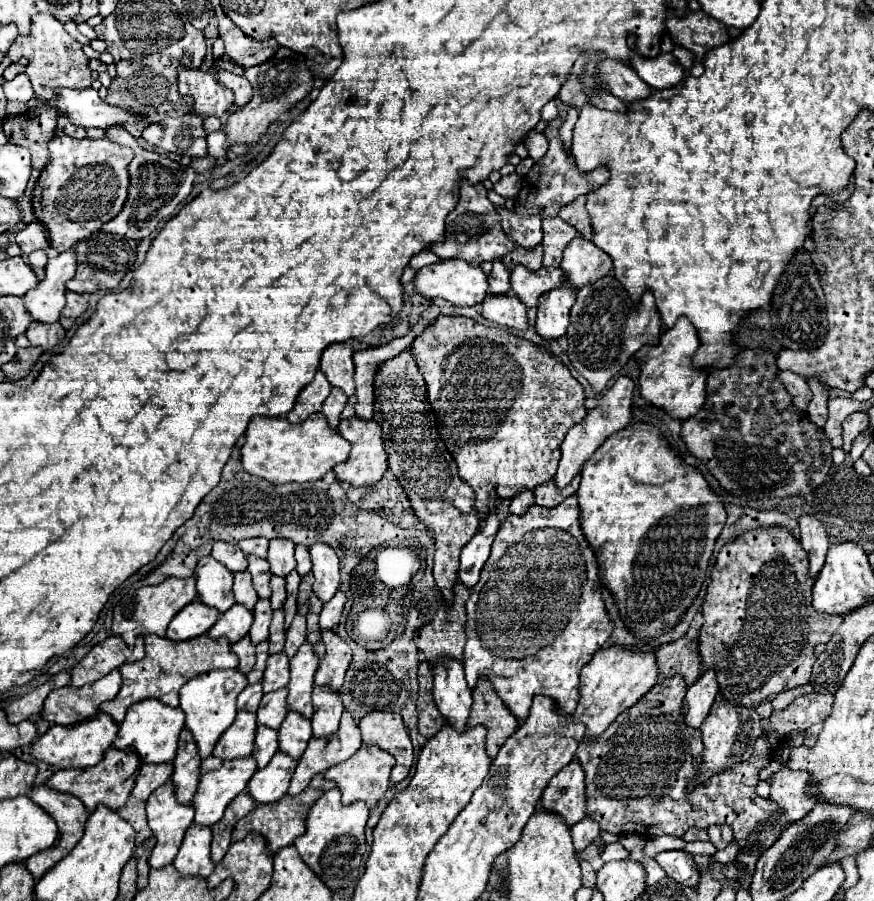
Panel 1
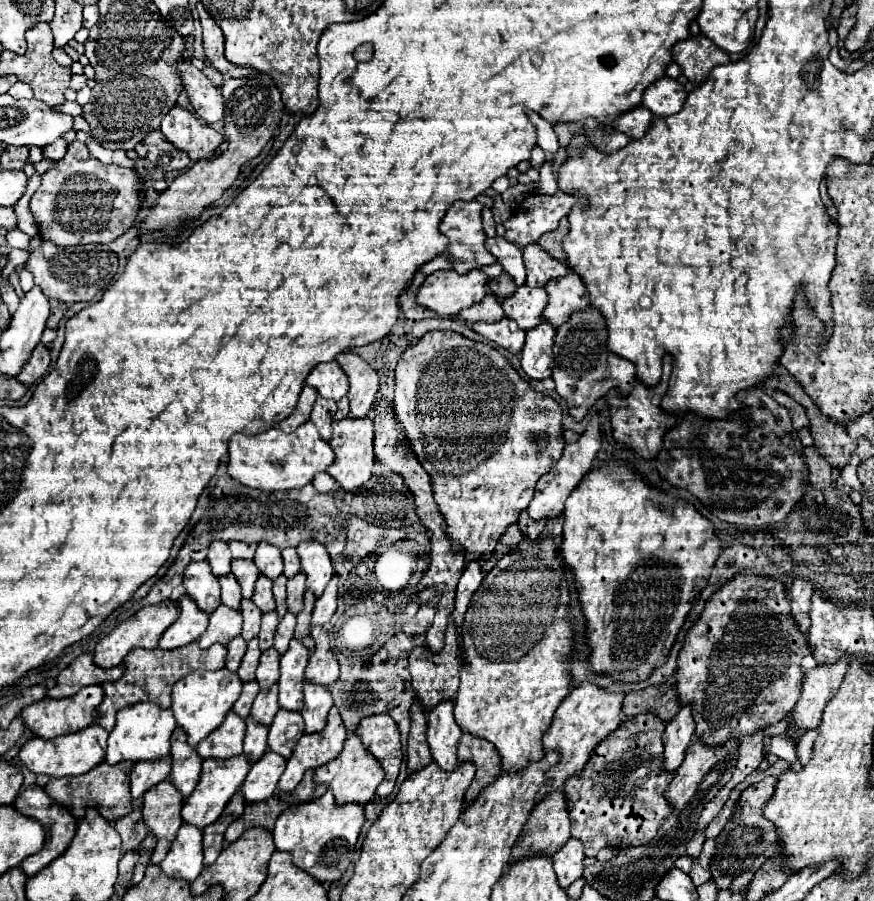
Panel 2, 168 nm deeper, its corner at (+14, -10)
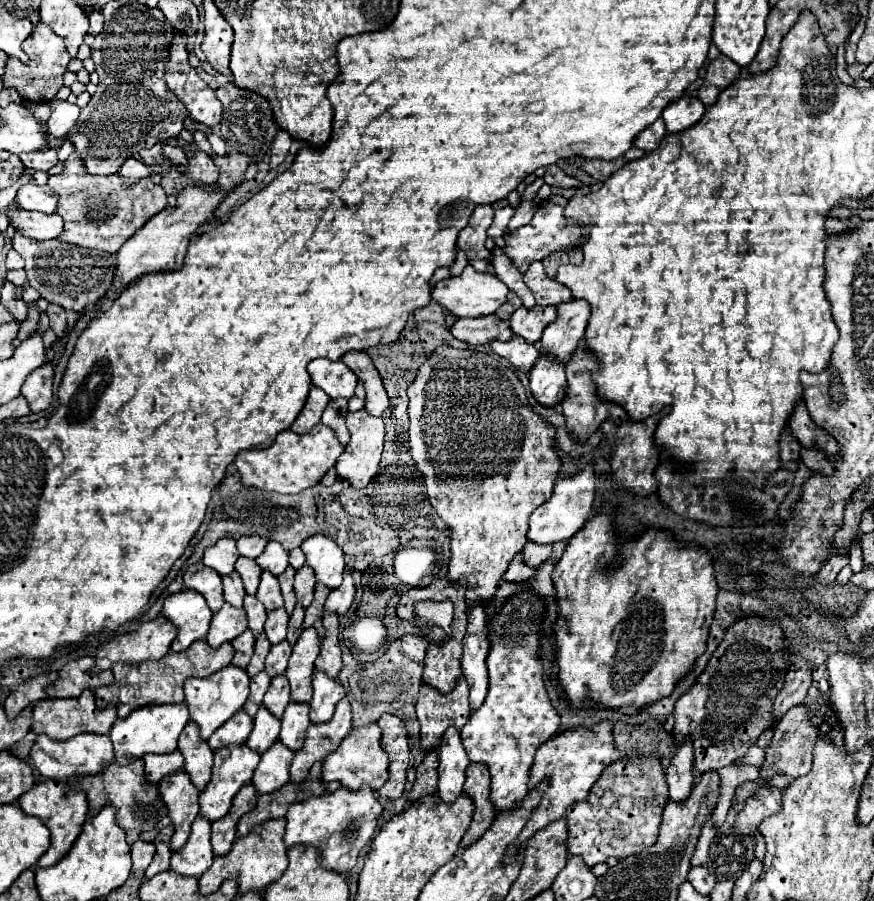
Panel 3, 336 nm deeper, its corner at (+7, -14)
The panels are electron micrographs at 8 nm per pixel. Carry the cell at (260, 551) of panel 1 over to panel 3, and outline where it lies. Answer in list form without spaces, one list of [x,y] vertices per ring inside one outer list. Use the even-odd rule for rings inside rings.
[[[242,536],[238,540],[238,550],[240,550],[240,556],[246,556],[246,558],[258,558],[262,554],[262,550],[266,548],[266,540],[260,538],[260,536]]]

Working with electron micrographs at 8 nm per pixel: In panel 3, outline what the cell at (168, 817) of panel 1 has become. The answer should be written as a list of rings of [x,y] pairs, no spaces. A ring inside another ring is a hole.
[[[180,768],[176,770],[176,774],[172,772],[160,780],[160,792],[164,802],[168,802],[168,816],[172,818],[172,824],[176,828],[170,846],[172,850],[180,850],[190,836],[190,826],[194,818],[200,814],[200,790],[190,782],[186,770]]]

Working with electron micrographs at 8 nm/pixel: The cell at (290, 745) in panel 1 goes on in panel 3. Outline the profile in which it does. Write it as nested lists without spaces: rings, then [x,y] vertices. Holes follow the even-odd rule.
[[[290,702],[286,706],[286,712],[282,716],[282,730],[280,730],[280,742],[284,742],[290,750],[300,750],[304,744],[304,732],[310,726],[308,718],[308,704],[298,704]]]

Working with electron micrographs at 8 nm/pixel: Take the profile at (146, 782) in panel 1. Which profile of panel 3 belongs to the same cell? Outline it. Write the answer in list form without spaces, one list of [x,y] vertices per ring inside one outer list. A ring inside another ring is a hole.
[[[174,750],[170,754],[160,754],[160,756],[146,754],[144,762],[146,762],[146,772],[148,772],[150,782],[160,782],[164,776],[168,776],[170,772],[184,766],[184,758],[182,758],[180,750]]]

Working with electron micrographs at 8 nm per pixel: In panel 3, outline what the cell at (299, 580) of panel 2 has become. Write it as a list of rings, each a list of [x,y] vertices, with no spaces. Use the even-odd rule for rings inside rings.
[[[304,564],[300,570],[296,570],[296,578],[294,578],[294,592],[296,592],[296,598],[302,606],[310,606],[312,602],[312,596],[314,596],[314,584],[316,584],[316,578],[314,578],[314,570]]]

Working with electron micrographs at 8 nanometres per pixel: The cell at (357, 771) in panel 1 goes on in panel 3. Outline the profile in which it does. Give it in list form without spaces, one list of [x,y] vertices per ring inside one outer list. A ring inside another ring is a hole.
[[[368,724],[368,726],[360,726],[360,728],[352,728],[344,740],[340,742],[338,750],[332,752],[326,760],[324,760],[324,770],[322,770],[322,778],[326,782],[338,780],[342,786],[356,790],[362,784],[372,786],[374,790],[378,790],[386,780],[388,780],[388,754],[384,752],[384,748],[380,746],[380,738],[382,738],[382,730],[378,724]]]

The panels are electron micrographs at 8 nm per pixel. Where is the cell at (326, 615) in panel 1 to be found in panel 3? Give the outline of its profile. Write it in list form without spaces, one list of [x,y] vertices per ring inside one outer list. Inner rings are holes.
[[[346,570],[344,582],[330,592],[330,596],[326,598],[324,608],[326,608],[326,610],[332,610],[332,612],[338,612],[338,614],[344,614],[344,612],[350,608],[350,604],[352,604],[352,600],[354,600],[354,594],[356,594],[354,580],[352,580],[352,576],[350,576],[350,570]]]

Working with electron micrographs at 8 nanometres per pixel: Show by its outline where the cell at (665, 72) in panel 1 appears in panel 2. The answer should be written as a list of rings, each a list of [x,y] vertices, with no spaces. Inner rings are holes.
[[[663,76],[659,80],[655,80],[643,94],[643,106],[649,108],[655,116],[661,116],[661,114],[677,114],[677,110],[683,106],[687,98],[687,92],[685,88],[669,78],[669,76]]]

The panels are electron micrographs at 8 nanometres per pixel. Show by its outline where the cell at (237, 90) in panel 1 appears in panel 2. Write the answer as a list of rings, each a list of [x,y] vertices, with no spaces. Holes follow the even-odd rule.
[[[185,60],[179,62],[179,74],[195,114],[209,124],[221,122],[225,118],[225,100],[221,90],[215,88],[199,68]]]

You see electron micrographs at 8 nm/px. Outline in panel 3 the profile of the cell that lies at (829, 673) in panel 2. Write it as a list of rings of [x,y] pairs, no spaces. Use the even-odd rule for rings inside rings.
[[[802,704],[790,708],[790,712],[784,714],[782,720],[774,726],[774,738],[764,750],[766,756],[760,766],[760,780],[770,782],[776,774],[786,774],[792,778],[800,778],[808,774],[812,766],[812,750],[816,744],[816,736],[818,736],[818,728],[812,726],[812,722],[806,718],[806,708]]]

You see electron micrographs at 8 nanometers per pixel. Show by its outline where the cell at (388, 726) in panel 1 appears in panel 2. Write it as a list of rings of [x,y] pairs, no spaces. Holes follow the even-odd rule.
[[[367,716],[359,722],[355,734],[361,738],[363,746],[379,760],[385,770],[385,778],[377,788],[379,796],[389,796],[393,792],[395,780],[399,776],[399,766],[403,760],[399,730],[391,716]]]

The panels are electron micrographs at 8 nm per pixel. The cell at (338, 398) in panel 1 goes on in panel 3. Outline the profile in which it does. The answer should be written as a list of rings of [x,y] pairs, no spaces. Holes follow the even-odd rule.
[[[338,398],[338,400],[330,400],[324,414],[322,414],[322,424],[330,426],[338,440],[346,446],[350,442],[350,434],[348,434],[348,428],[346,428],[346,414],[348,414],[348,400],[346,398]]]

